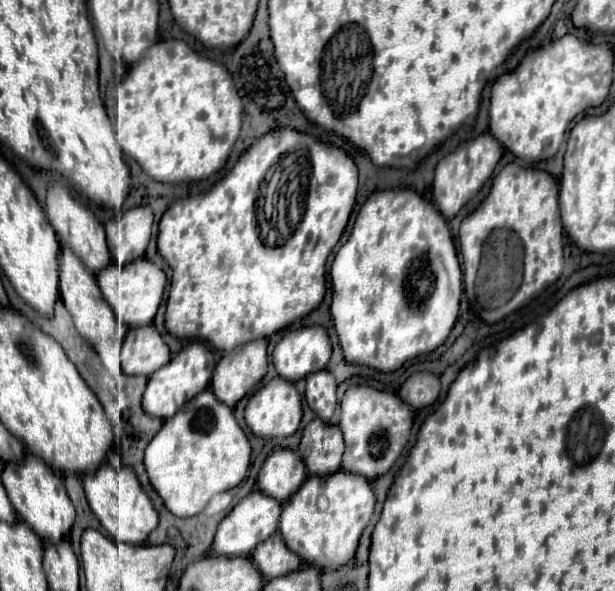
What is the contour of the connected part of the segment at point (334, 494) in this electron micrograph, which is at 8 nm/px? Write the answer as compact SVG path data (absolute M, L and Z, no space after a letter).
M335 471L325 477L309 477L289 497L289 501L283 505L283 511L281 511L279 529L281 529L281 535L287 543L287 547L293 553L301 555L303 561L311 561L311 563L317 563L319 567L327 567L327 569L337 569L337 567L341 567L341 563L345 563L345 559L353 559L355 549L359 545L359 537L361 537L363 529L367 527L367 523L373 515L373 509L375 509L375 495L373 495L371 483L363 475Z

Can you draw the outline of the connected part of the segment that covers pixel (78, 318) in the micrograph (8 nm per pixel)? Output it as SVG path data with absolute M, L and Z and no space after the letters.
M63 247L59 253L59 291L61 291L61 299L63 299L65 307L73 315L77 331L89 343L95 343L97 339L111 339L115 335L115 331L117 331L115 315L113 315L113 309L109 307L109 303L105 303L101 289L97 287L95 273L89 271L69 247Z

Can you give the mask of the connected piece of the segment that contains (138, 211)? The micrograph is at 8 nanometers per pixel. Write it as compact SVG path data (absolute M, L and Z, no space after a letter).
M137 205L121 215L119 221L107 221L107 243L113 263L125 265L145 255L153 225L153 211L149 205Z

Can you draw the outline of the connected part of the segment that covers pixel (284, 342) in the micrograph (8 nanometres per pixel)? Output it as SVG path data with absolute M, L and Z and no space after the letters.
M301 327L285 335L273 349L273 365L277 375L297 381L313 371L327 367L333 347L329 335L321 327Z

